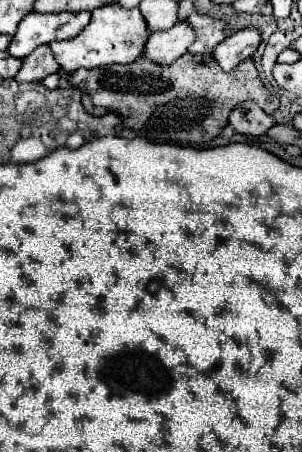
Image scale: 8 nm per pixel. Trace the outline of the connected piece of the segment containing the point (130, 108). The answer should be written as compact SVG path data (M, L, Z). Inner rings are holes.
M184 54L180 56L176 62L172 62L170 66L162 66L162 64L154 64L148 58L138 58L132 64L112 64L108 68L94 68L94 70L86 70L80 68L76 72L72 72L70 82L74 86L78 86L80 90L88 90L92 102L96 96L96 106L108 108L112 112L118 112L122 118L130 118L134 122L134 130L142 130L152 142L176 142L176 144L186 144L188 142L210 142L212 138L216 138L222 128L228 124L228 116L234 110L234 106L238 106L244 100L254 100L264 112L272 114L278 106L280 100L274 98L266 86L262 84L262 78L252 62L252 58L242 60L234 70L224 72L218 62L212 58L212 54Z

